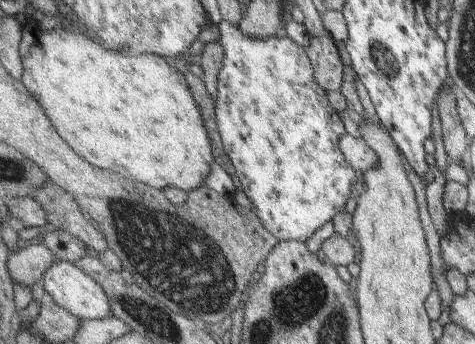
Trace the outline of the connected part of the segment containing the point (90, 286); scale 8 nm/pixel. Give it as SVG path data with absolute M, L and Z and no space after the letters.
M56 259L55 263L46 271L42 280L46 299L53 299L59 306L71 312L75 317L81 320L98 320L112 315L109 294L106 292L105 287L76 263Z

